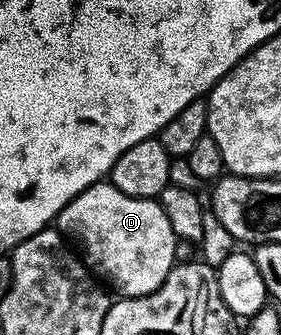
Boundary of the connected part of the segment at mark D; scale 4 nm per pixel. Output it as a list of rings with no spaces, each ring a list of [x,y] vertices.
[[[106,179],[73,197],[58,212],[56,225],[67,238],[75,237],[82,244],[80,253],[87,266],[114,284],[122,297],[143,297],[156,291],[176,264],[174,252],[180,242],[161,204],[149,197],[124,195]]]

